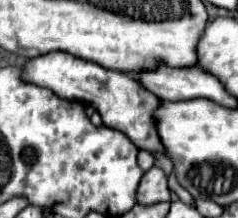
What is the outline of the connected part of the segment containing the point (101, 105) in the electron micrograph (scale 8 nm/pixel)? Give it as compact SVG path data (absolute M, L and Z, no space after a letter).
M55 51L43 57L31 59L23 67L23 77L29 83L51 89L63 99L73 99L73 101L93 105L107 127L127 133L127 137L131 137L131 141L139 149L145 149L149 153L167 153L163 149L163 143L159 141L157 117L155 117L155 111L159 109L161 99L155 97L151 91L147 91L135 75L127 75L123 71L109 71L109 69L103 69L101 65L79 59L75 55Z

